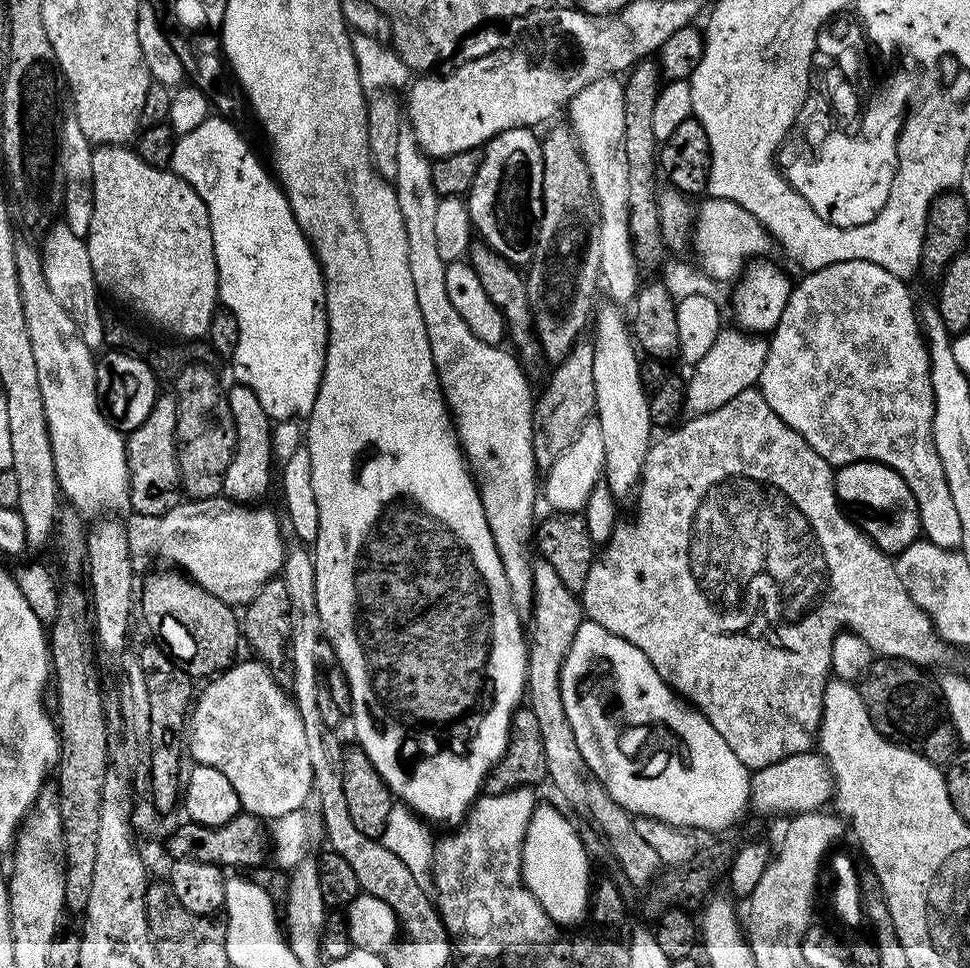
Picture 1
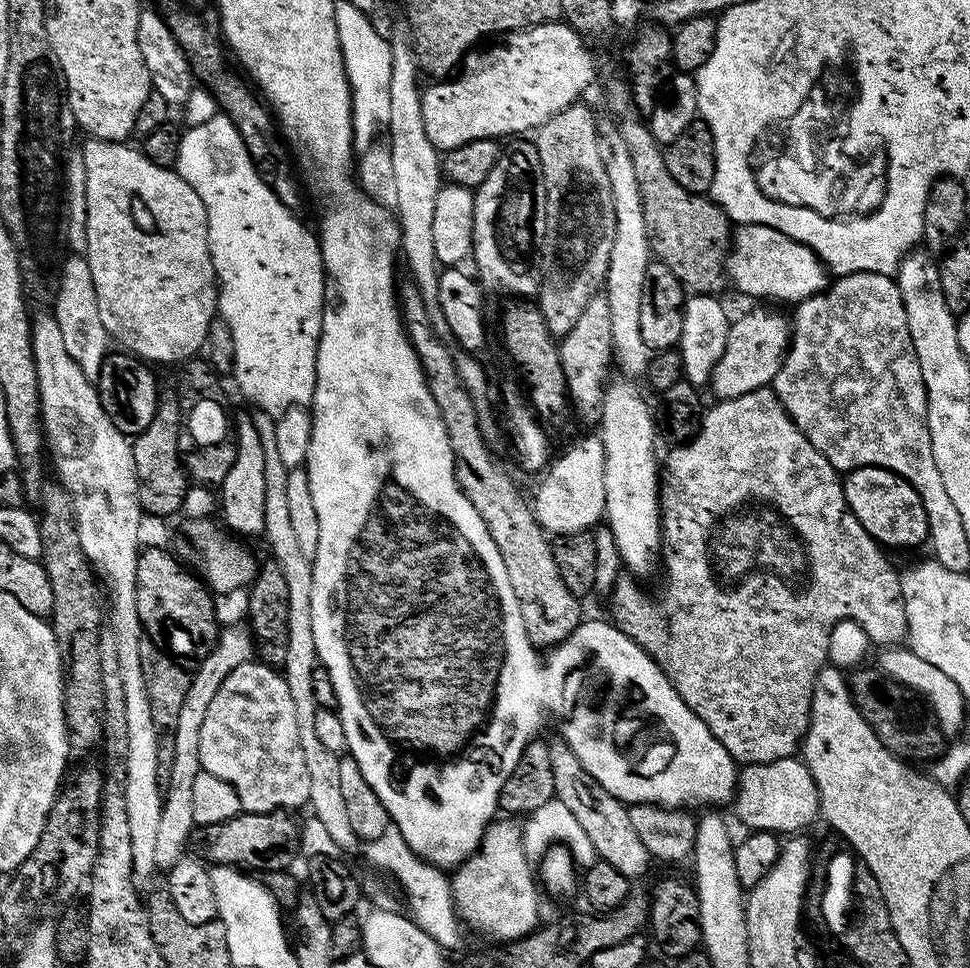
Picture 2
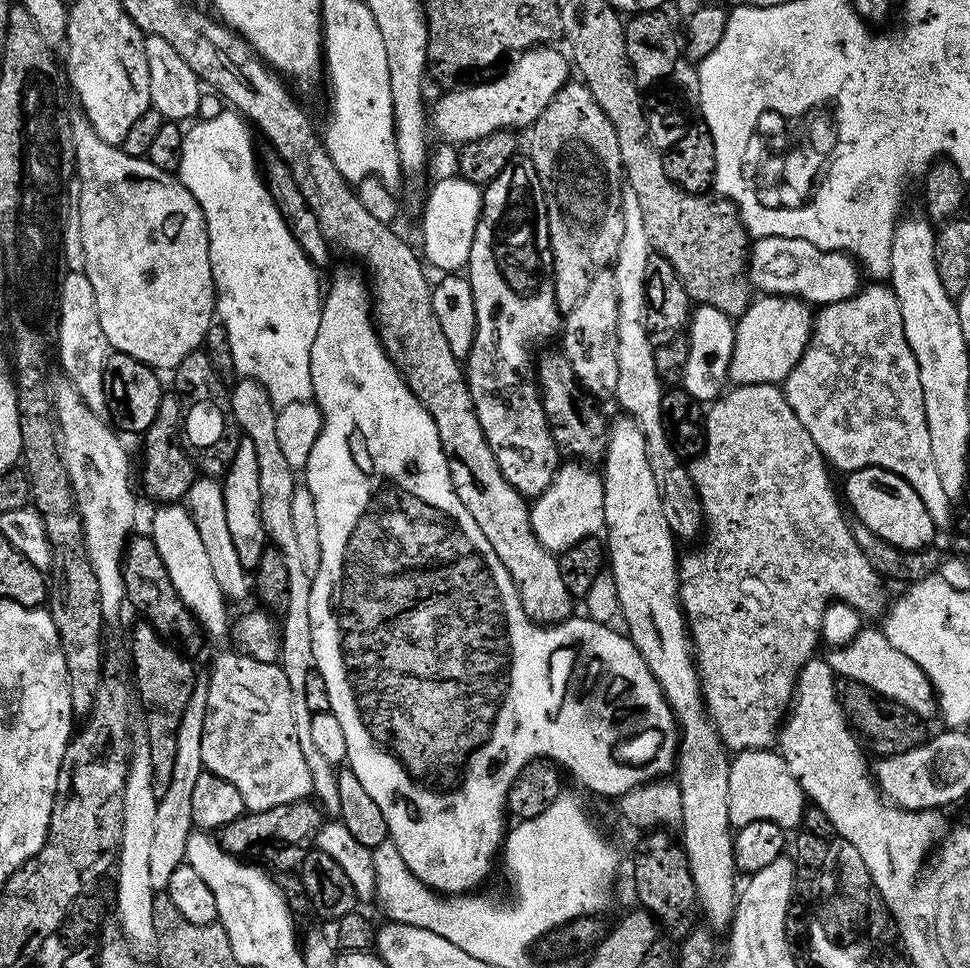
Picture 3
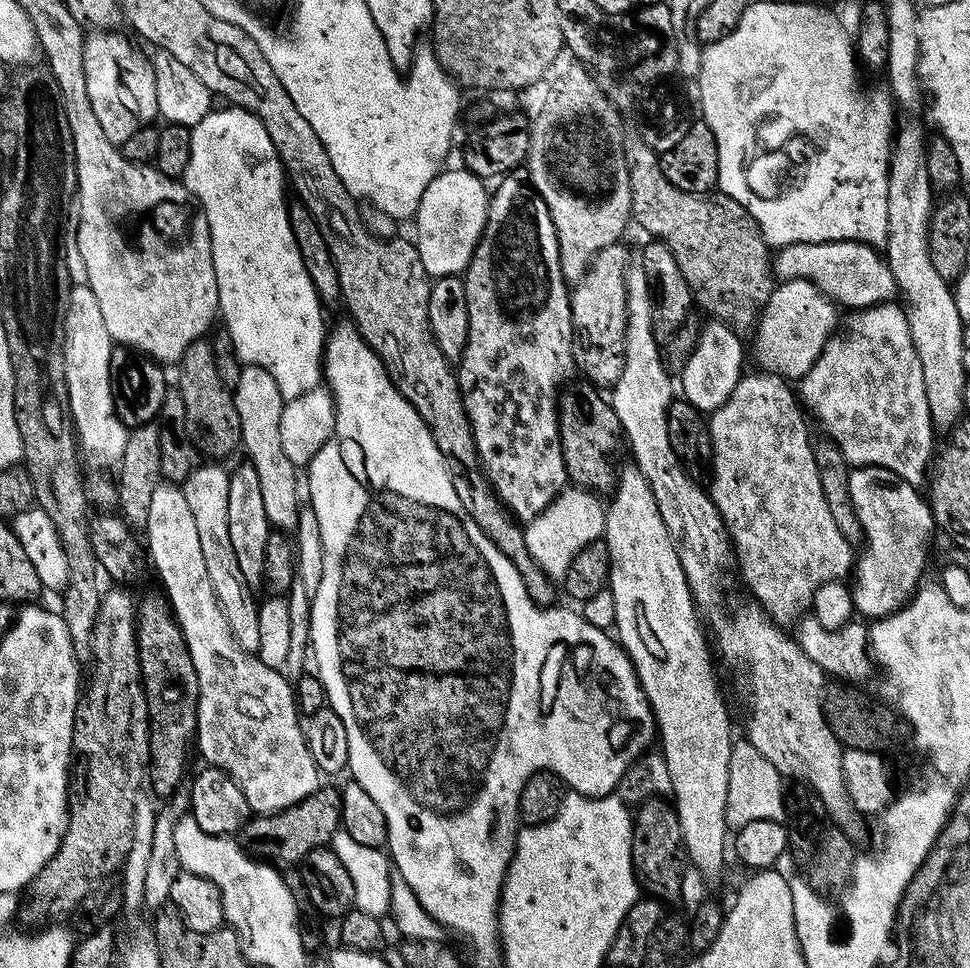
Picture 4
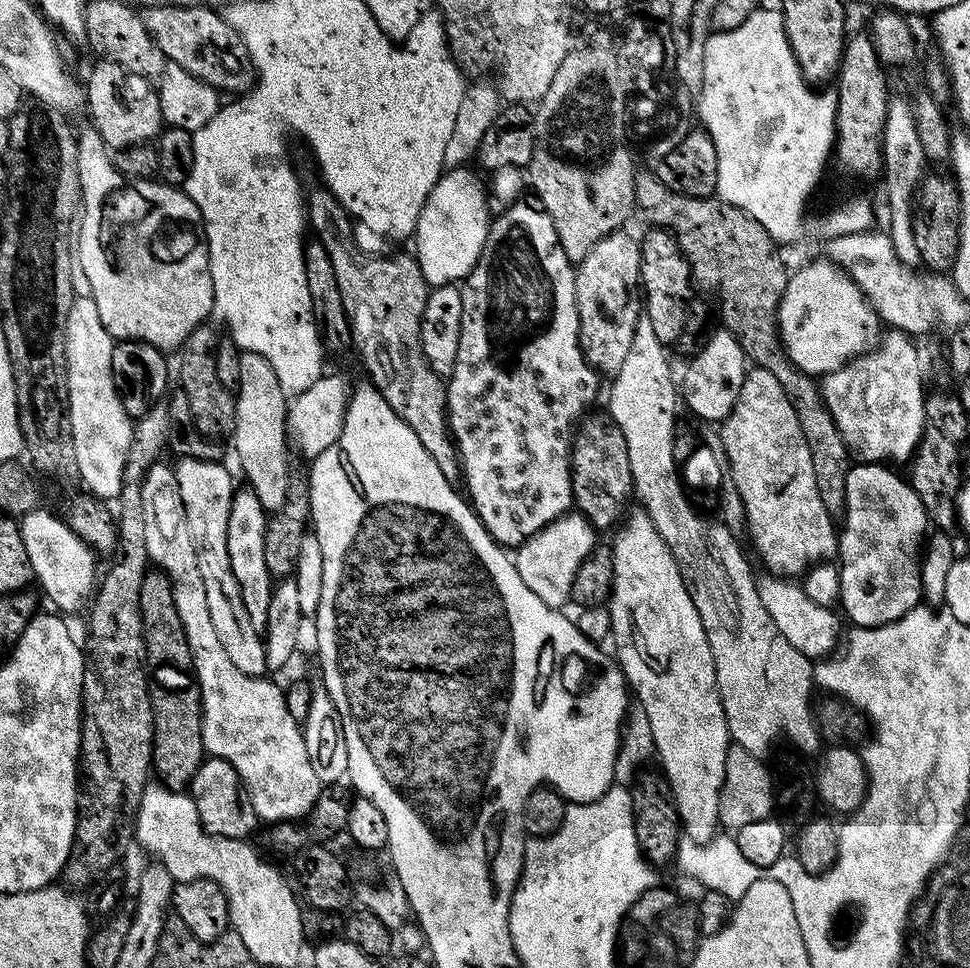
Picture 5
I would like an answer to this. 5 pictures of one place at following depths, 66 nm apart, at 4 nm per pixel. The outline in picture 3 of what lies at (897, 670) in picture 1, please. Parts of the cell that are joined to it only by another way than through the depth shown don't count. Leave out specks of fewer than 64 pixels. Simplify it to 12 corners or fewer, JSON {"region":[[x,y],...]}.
{"region":[[860,681],[838,695],[877,757],[925,743],[925,721]]}

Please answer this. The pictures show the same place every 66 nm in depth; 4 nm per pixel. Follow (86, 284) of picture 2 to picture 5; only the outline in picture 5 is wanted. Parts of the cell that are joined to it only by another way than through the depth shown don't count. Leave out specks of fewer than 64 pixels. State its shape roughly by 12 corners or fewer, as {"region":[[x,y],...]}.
{"region":[[91,295],[66,317],[68,425],[79,483],[112,502],[133,417]]}

